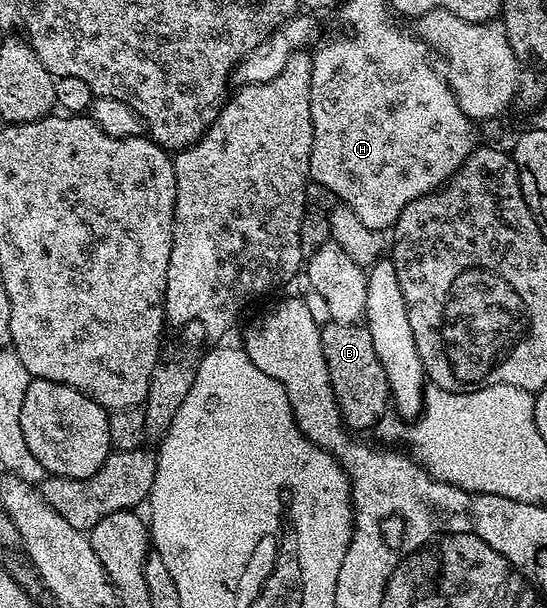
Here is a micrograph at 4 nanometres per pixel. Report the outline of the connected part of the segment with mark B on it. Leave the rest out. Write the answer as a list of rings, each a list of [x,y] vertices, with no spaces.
[[[328,320],[326,324],[319,331],[321,351],[325,355],[325,367],[329,367],[329,383],[339,404],[343,424],[351,431],[374,430],[377,419],[381,419],[381,415],[389,411],[391,388],[385,367],[381,367],[381,359],[377,359],[377,351],[373,348],[373,335],[369,335],[366,324],[363,323]]]

